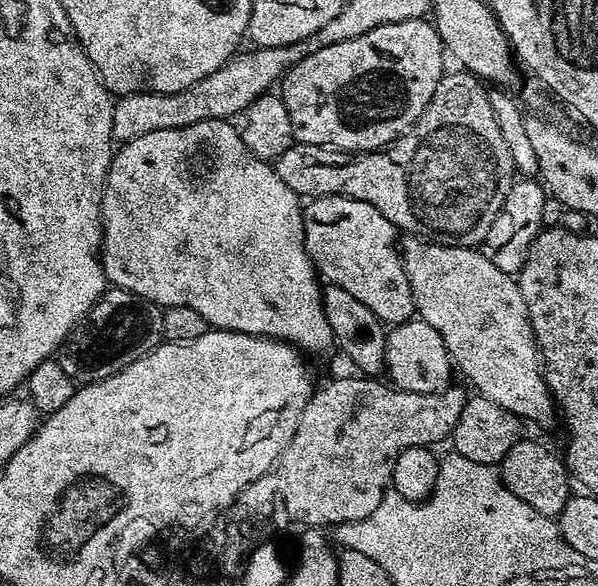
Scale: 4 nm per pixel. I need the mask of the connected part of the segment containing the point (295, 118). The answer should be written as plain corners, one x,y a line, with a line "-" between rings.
423,17
416,19
402,20
401,22
382,23
380,27
366,32
364,35
354,36
350,40
342,40
341,43
330,43
328,47
321,51
314,52
312,56
307,56
301,63
294,64
282,79
282,97
286,104
286,112
290,112
290,124
292,125
292,137
296,142
304,142
307,146
318,146
321,148
331,148
336,152
376,152
381,148
397,141
401,136
407,135
412,126
420,119
426,104
430,104
430,96
434,94
434,88
440,83
440,79
446,73
444,67
446,51
444,43
440,41
435,25

